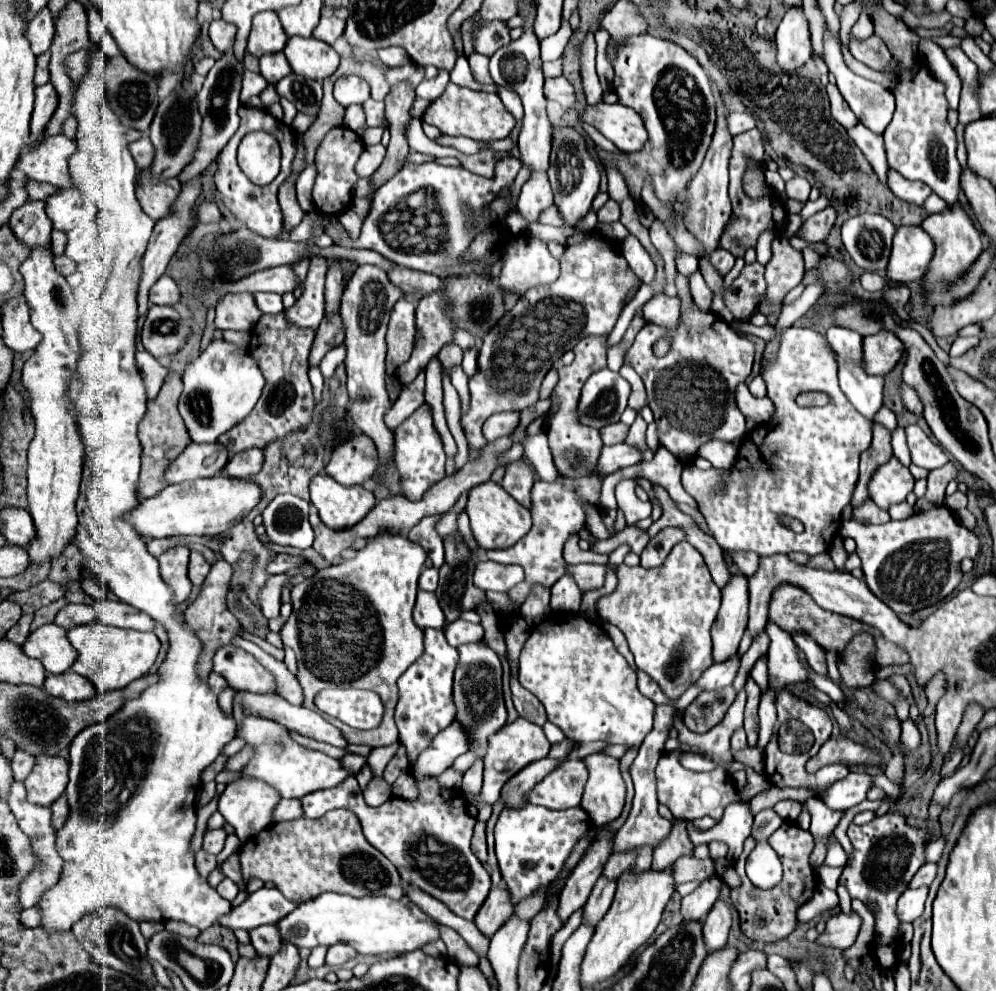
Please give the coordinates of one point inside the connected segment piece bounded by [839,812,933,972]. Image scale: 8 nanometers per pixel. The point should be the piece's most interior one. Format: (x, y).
(887, 852)

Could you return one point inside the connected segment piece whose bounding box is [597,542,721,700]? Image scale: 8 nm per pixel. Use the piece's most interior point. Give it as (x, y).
(666, 613)

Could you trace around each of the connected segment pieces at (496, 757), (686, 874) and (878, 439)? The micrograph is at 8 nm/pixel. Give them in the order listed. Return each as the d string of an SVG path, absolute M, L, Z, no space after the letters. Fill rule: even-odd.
M517 718L513 720L511 724L505 724L499 732L495 732L491 738L489 738L489 744L487 744L487 754L483 758L485 762L485 780L483 780L483 788L481 788L481 794L477 796L477 800L473 802L473 806L477 808L481 802L483 804L495 804L499 800L499 794L501 794L501 788L505 786L505 782L515 776L519 770L523 770L527 764L539 760L539 758L545 758L547 752L549 752L551 744L549 740L545 738L545 732L541 726L529 722L527 718Z
M695 854L677 858L673 868L675 868L675 886L683 882L691 882L691 880L701 882L705 880L705 876L711 876L711 872L715 872L713 860L699 860L695 858Z
M873 424L873 442L871 446L861 454L861 476L859 476L859 484L855 488L855 496L851 500L851 506L861 504L865 498L869 498L867 492L867 484L875 472L875 468L879 468L881 464L885 464L893 452L891 452L891 434L885 426L881 424Z

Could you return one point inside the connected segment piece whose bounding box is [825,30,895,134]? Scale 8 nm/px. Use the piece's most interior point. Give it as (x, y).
(873, 105)

